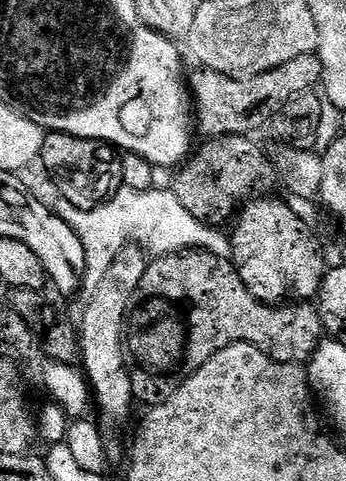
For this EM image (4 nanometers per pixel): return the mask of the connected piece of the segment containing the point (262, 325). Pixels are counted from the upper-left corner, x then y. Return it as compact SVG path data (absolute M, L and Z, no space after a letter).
M202 249L175 251L172 255L152 258L147 265L145 277L129 308L125 328L125 350L131 366L133 393L141 404L164 403L205 361L209 361L221 349L231 343L249 343L278 363L306 364L311 354L324 342L325 332L321 313L311 301L295 301L290 305L264 304L241 281L239 271L231 259L222 259Z

